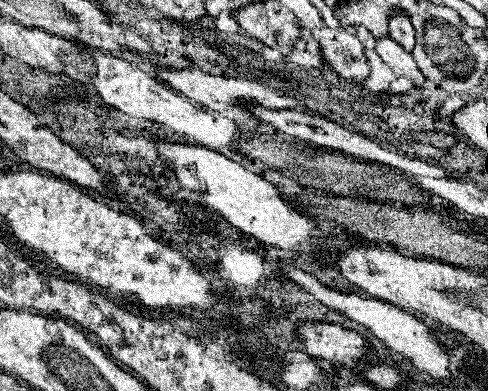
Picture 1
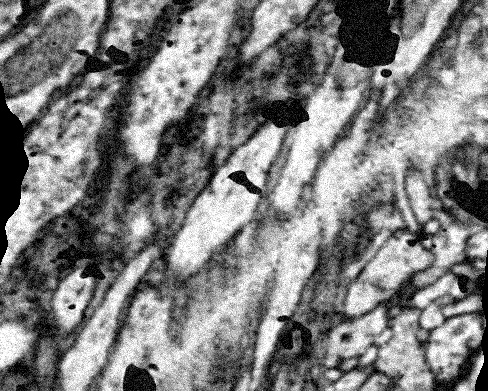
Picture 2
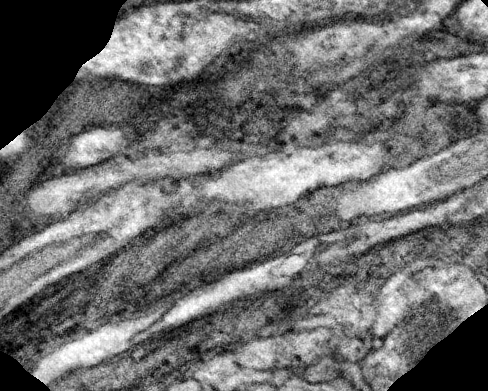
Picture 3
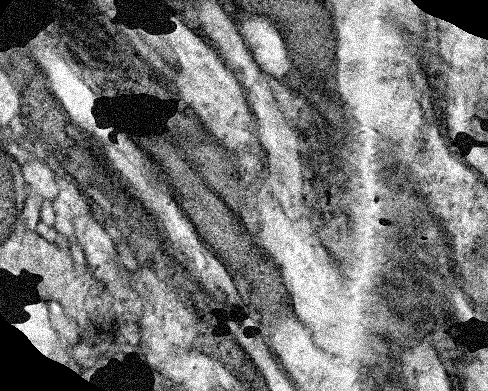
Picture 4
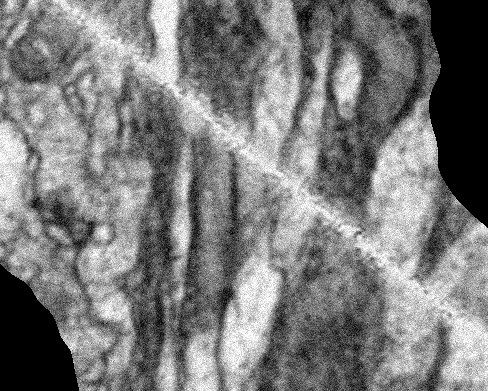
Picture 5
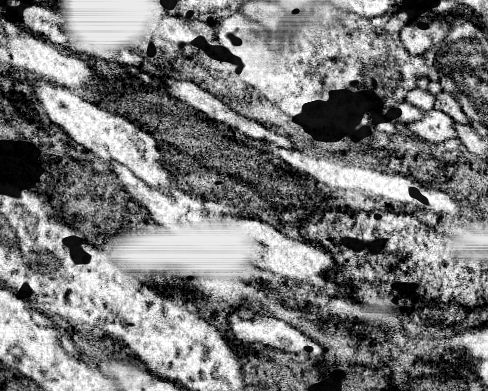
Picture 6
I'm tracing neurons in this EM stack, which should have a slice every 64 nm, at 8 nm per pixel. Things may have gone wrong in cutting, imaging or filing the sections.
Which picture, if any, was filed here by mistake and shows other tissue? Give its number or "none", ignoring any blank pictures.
none

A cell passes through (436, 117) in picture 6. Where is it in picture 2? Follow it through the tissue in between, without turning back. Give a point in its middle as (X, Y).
(348, 340)

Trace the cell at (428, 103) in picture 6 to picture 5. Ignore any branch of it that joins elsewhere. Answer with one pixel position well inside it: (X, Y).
(85, 90)

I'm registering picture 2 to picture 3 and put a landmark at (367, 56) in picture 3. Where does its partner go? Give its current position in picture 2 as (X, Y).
(215, 32)

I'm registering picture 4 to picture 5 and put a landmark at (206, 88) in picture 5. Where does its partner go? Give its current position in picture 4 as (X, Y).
(164, 141)

